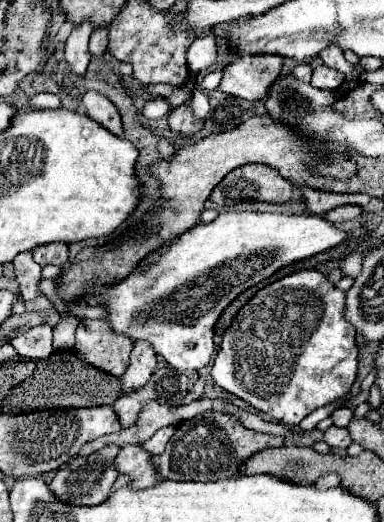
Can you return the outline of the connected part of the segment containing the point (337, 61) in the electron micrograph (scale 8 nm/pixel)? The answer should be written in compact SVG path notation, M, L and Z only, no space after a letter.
M329 45L327 49L323 49L319 53L319 57L323 59L323 65L327 65L331 69L337 69L341 73L347 73L347 81L353 81L353 79L357 79L360 75L356 65L351 65L345 61L343 51L337 45Z

